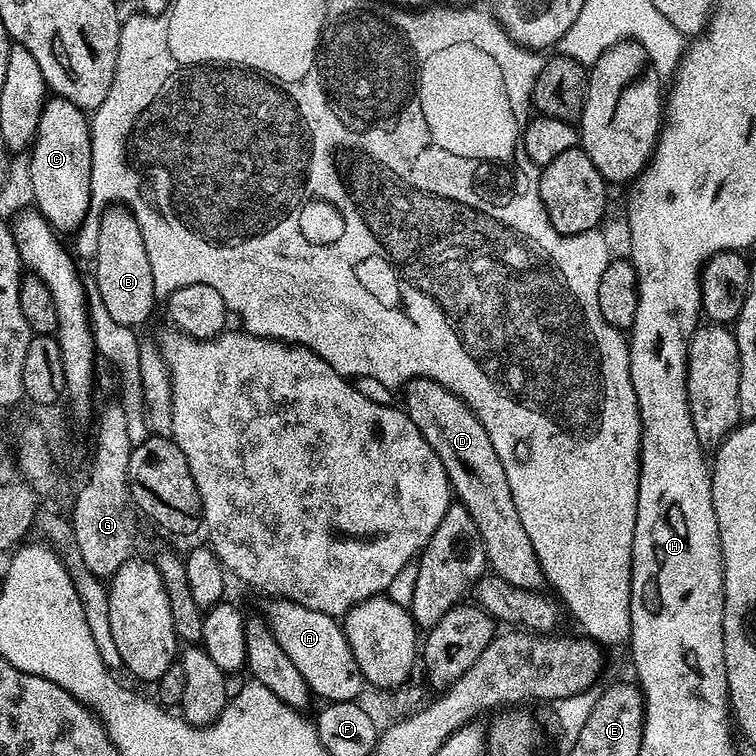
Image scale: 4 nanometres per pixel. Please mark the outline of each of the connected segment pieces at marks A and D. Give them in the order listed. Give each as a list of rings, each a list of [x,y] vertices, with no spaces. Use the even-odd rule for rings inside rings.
[[[272,598],[267,603],[268,609],[263,609],[262,615],[268,619],[274,638],[278,638],[278,646],[286,650],[290,662],[298,666],[298,674],[306,678],[313,697],[321,696],[324,702],[359,701],[360,691],[366,688],[366,681],[358,670],[354,650],[350,650],[350,642],[346,640],[341,621],[318,610],[310,610],[298,602]]]
[[[410,380],[403,392],[405,404],[403,407],[408,416],[414,422],[414,426],[418,426],[426,442],[430,442],[434,454],[438,454],[448,475],[448,482],[452,485],[455,499],[466,506],[466,510],[474,518],[474,526],[478,526],[478,534],[486,550],[488,568],[505,579],[510,586],[543,589],[546,584],[544,571],[538,562],[538,554],[534,554],[534,546],[530,546],[530,534],[526,534],[526,526],[522,526],[522,518],[518,518],[518,506],[514,506],[514,494],[510,494],[510,482],[506,482],[506,470],[502,470],[502,462],[498,454],[494,454],[494,442],[490,442],[490,434],[486,434],[486,426],[478,422],[474,410],[470,410],[470,406],[466,406],[462,398],[458,398],[450,389],[438,382]]]

